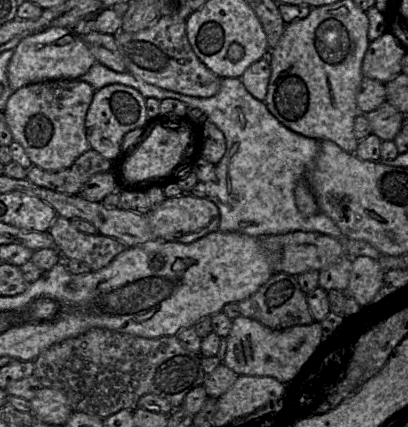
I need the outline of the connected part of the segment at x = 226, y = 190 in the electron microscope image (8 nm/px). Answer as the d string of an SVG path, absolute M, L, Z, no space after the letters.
M96 62L78 80L91 85L94 91L109 84L122 84L136 89L144 98L163 100L173 98L184 102L189 109L197 109L203 114L203 120L212 122L224 134L226 151L222 159L215 165L214 176L205 182L207 196L218 208L220 221L218 230L222 232L238 232L252 237L283 234L293 231L319 232L338 239L344 246L345 255L353 258L368 256L378 260L382 255L368 242L350 239L343 235L334 221L318 212L306 217L300 213L294 198L294 189L299 180L304 179L310 165L319 151L319 141L298 134L282 125L267 109L263 101L253 97L245 88L240 78L222 78L217 94L208 98L198 98L169 91L146 83L128 72L118 73L105 65Z

